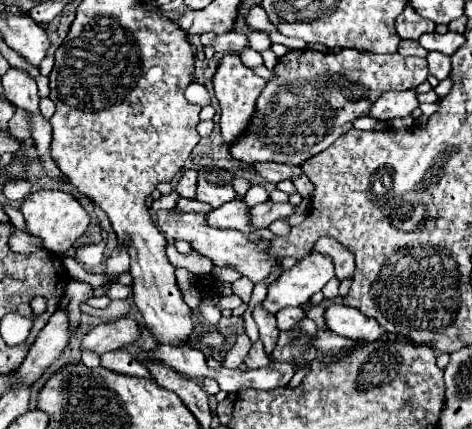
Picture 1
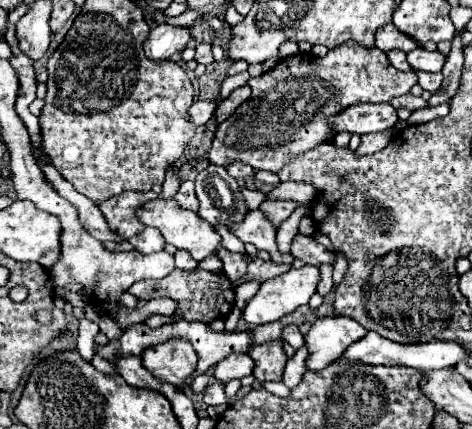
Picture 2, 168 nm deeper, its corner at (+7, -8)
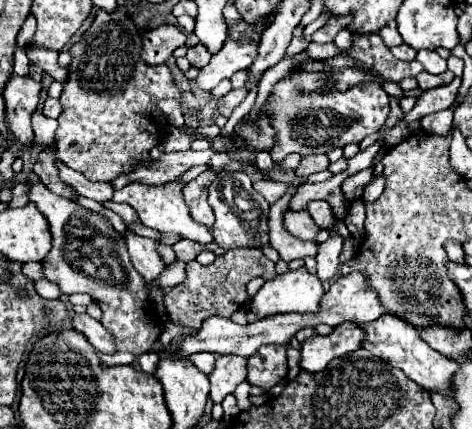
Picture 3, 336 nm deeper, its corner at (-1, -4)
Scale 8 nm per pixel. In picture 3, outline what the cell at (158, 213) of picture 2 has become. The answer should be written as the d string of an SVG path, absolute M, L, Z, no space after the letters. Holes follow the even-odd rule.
M128 184L128 188L122 188L118 192L114 192L112 200L114 202L126 202L130 204L132 208L136 208L138 216L140 216L140 222L148 228L154 228L158 232L164 232L164 234L180 234L182 238L190 238L190 240L196 240L200 244L210 244L214 240L212 232L208 226L196 222L192 216L190 216L190 210L180 194L180 188L182 184L162 184L162 186L146 186L146 184Z

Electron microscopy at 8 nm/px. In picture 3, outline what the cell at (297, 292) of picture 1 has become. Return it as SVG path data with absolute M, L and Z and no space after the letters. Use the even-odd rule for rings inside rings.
M302 266L298 270L288 270L282 276L276 276L272 280L266 280L264 286L256 292L256 296L252 300L250 312L254 312L256 318L268 318L268 316L274 316L274 314L288 314L288 312L298 312L298 314L316 312L320 308L322 296L324 296L322 282L318 280L316 274L310 274Z

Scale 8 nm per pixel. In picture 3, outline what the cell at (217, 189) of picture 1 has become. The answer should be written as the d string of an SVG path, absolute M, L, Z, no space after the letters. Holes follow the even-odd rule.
M220 170L216 180L210 184L208 188L208 202L216 214L216 222L212 226L212 236L214 242L218 246L222 246L224 250L230 248L242 248L242 246L256 246L262 248L264 244L268 244L268 234L266 234L266 220L268 220L268 202L252 188L252 180L248 178L246 172L228 172L228 170ZM238 192L244 192L246 198L254 204L254 210L244 212L236 206L234 198Z

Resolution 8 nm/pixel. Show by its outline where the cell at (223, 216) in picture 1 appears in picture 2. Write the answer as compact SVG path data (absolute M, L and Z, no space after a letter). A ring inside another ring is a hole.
M254 210L254 212L248 212L244 222L240 224L232 224L230 232L234 236L238 236L244 244L254 244L258 250L268 250L268 254L272 256L274 262L292 262L294 256L292 254L282 254L278 250L278 244L276 244L276 232L278 228L264 218L262 212Z

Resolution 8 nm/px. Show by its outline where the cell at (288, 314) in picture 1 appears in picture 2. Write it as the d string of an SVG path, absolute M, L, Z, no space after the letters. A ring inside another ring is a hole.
M286 326L282 332L282 340L288 342L292 348L300 348L304 344L304 336L300 334L298 326Z

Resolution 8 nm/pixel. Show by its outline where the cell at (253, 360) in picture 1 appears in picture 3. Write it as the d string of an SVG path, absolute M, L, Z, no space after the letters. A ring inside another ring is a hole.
M222 354L216 360L216 368L210 374L210 396L212 402L222 402L226 394L232 394L234 388L246 380L248 360L236 354Z

